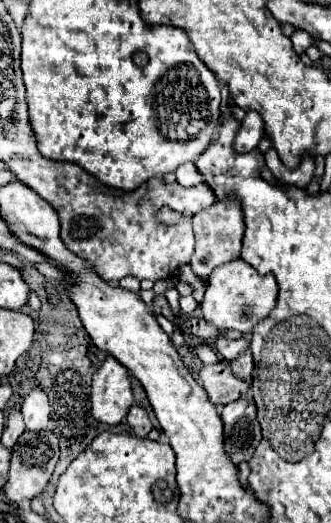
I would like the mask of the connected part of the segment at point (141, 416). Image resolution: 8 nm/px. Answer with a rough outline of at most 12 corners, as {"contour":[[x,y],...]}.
{"contour":[[137,405],[129,409],[127,423],[137,437],[153,429],[147,411]]}

